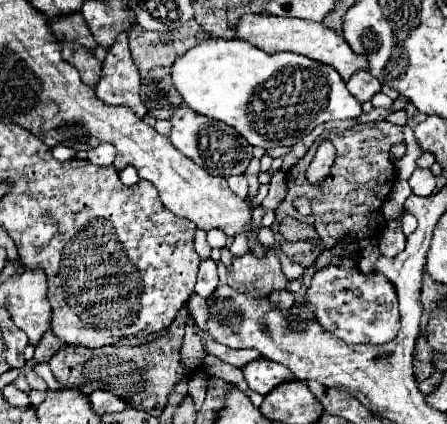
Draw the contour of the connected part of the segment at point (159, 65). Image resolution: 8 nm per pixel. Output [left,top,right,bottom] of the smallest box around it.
[128,19,208,119]

